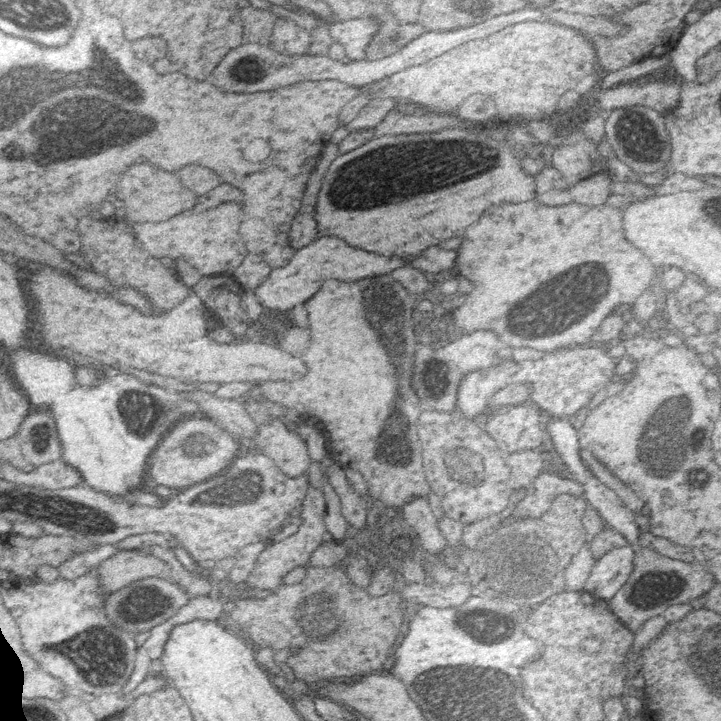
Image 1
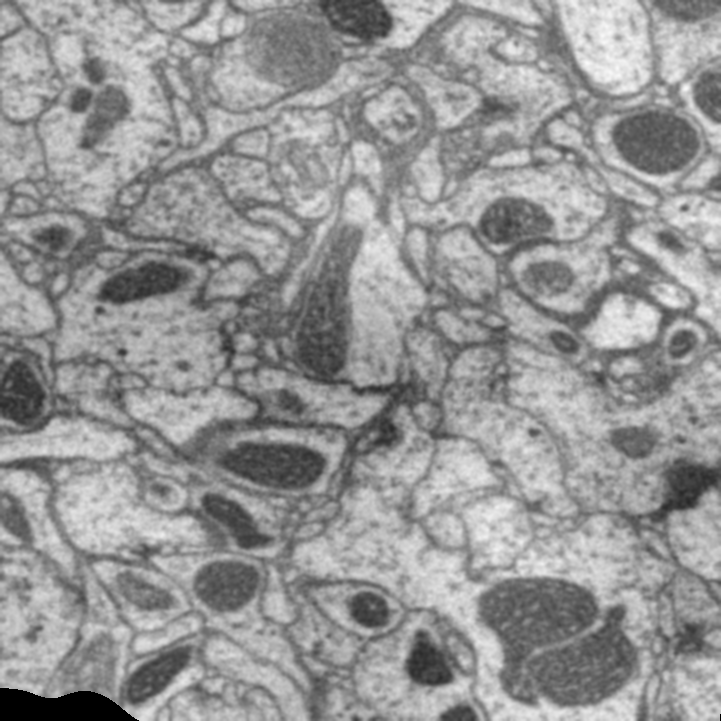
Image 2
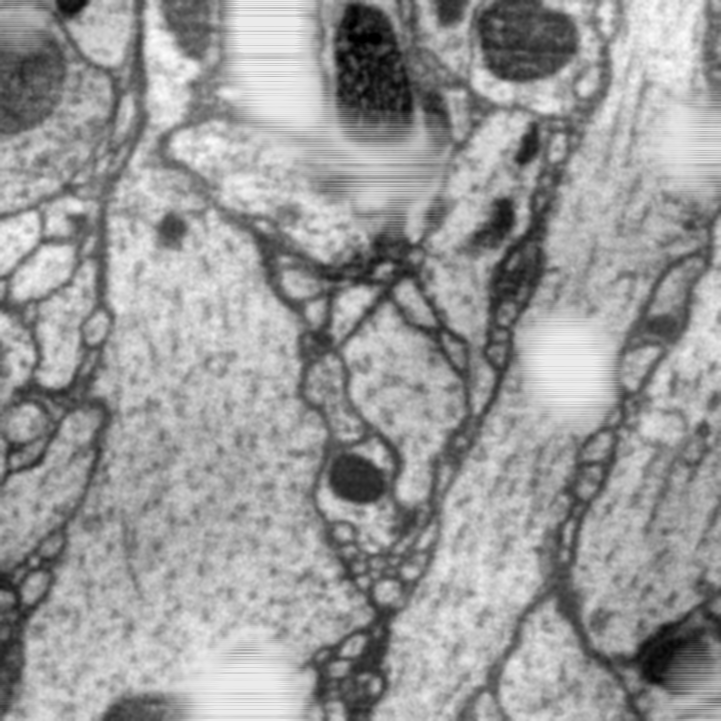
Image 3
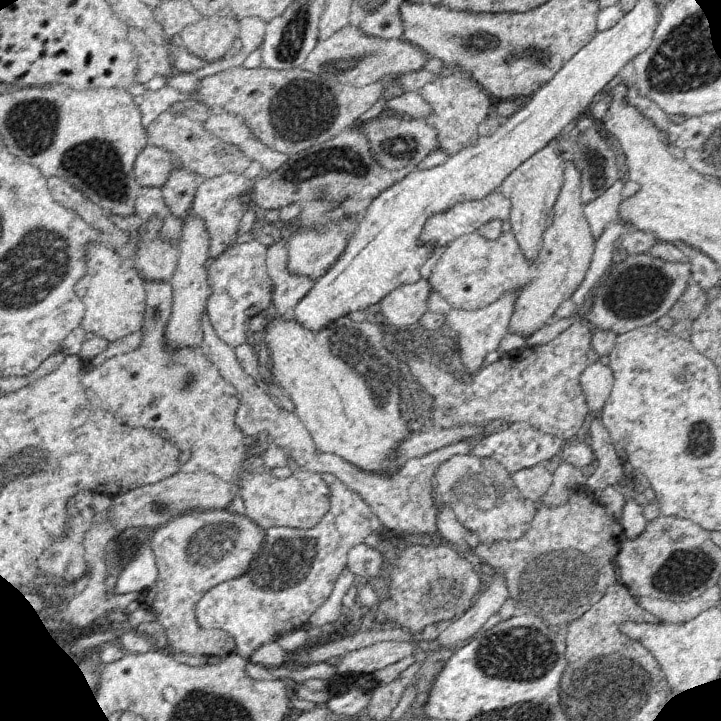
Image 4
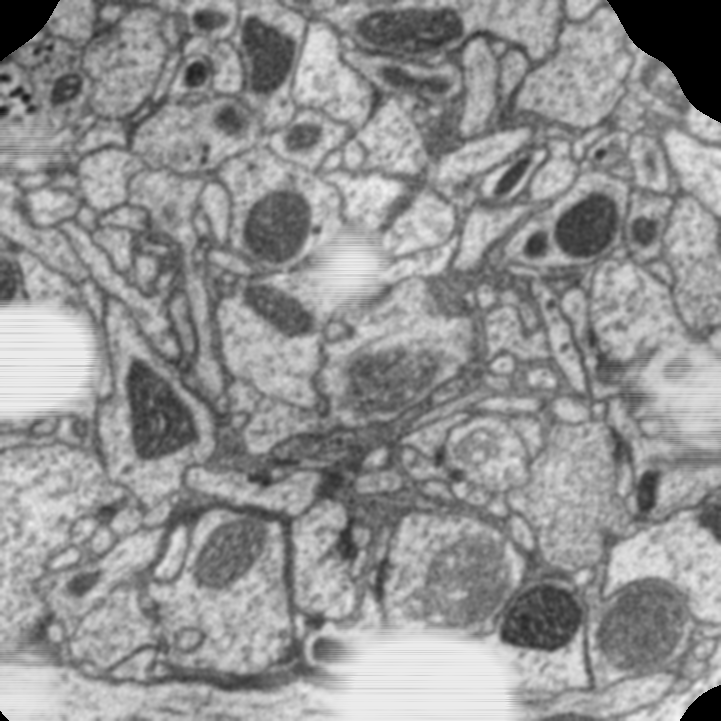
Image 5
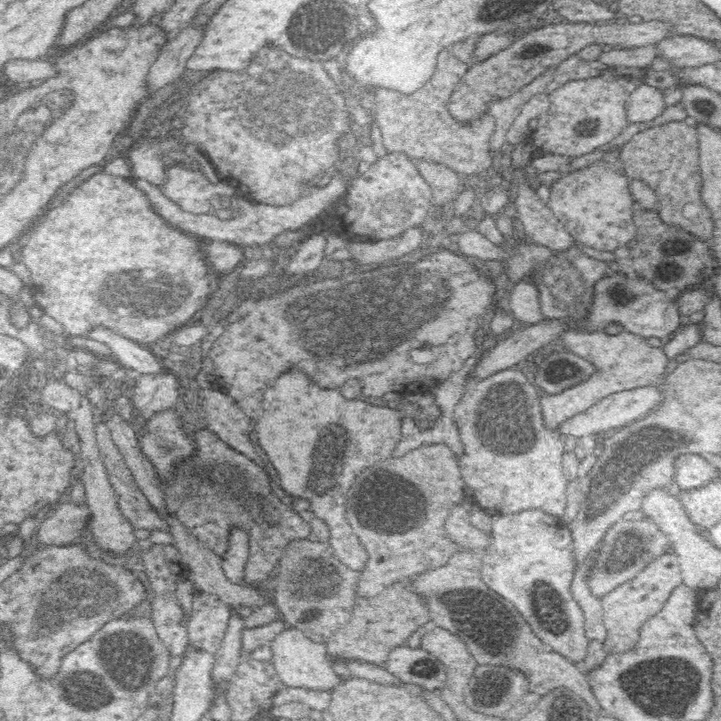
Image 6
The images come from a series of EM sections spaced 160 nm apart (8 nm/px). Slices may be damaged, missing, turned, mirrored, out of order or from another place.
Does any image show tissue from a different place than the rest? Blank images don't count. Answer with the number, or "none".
3

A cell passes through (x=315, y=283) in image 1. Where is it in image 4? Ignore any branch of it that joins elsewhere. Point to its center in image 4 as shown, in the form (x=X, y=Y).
(x=383, y=253)

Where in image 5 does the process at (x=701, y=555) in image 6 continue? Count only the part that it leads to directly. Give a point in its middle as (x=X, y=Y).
(x=481, y=69)

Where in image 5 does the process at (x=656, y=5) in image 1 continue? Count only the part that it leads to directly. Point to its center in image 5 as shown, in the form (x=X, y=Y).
(x=526, y=13)

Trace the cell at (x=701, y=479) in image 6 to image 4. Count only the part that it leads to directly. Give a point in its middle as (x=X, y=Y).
(x=473, y=271)

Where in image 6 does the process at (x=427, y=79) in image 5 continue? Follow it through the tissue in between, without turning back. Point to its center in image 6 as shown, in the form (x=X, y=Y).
(x=705, y=407)

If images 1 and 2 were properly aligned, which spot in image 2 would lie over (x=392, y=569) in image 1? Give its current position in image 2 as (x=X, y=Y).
(x=407, y=88)

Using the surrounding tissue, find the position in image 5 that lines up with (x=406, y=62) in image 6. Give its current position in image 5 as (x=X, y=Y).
(x=583, y=539)

